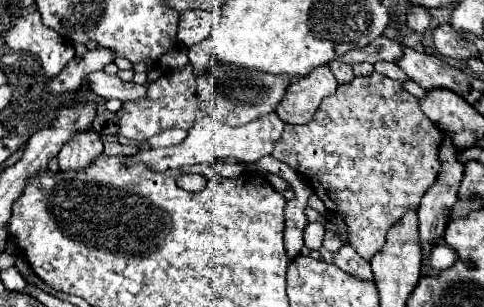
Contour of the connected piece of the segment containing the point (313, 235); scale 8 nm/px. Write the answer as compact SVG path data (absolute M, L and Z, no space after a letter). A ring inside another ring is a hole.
M309 222L303 233L304 245L309 247L309 249L320 249L322 247L325 232L326 229L323 224Z

